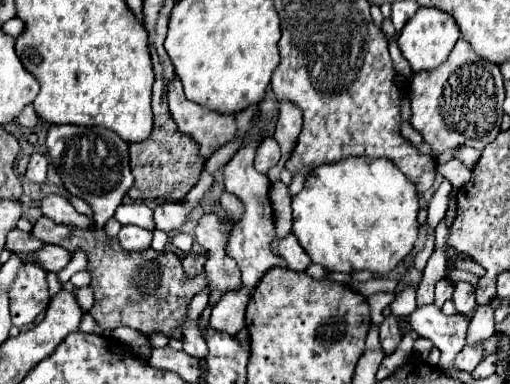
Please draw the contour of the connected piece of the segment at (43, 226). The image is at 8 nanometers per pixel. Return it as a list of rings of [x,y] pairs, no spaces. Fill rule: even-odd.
[[[41,216],[35,222],[33,236],[41,242],[63,246],[69,252],[75,248],[83,248],[87,252],[87,270],[91,270],[89,286],[95,294],[95,304],[89,314],[103,328],[103,336],[111,336],[111,332],[119,326],[129,326],[147,336],[159,332],[181,340],[181,328],[187,322],[189,304],[193,296],[199,294],[207,284],[205,270],[189,278],[183,270],[181,258],[175,252],[157,252],[153,248],[145,252],[125,252],[117,238],[109,240],[103,230],[79,230],[67,224],[57,224],[47,216]]]

